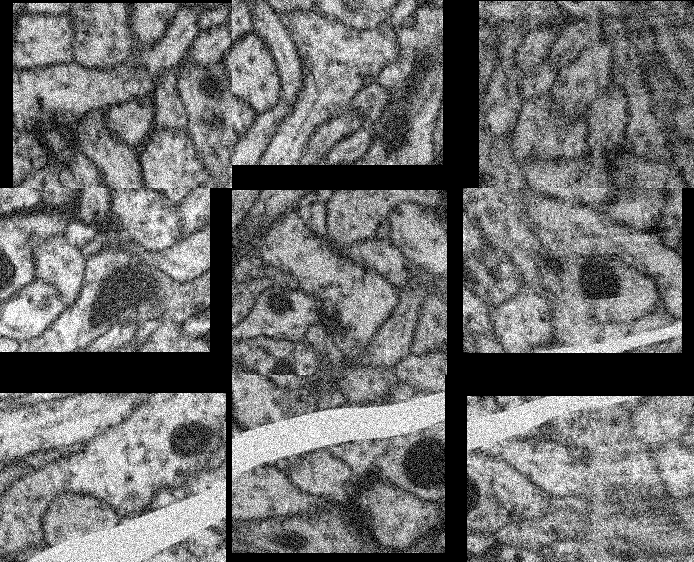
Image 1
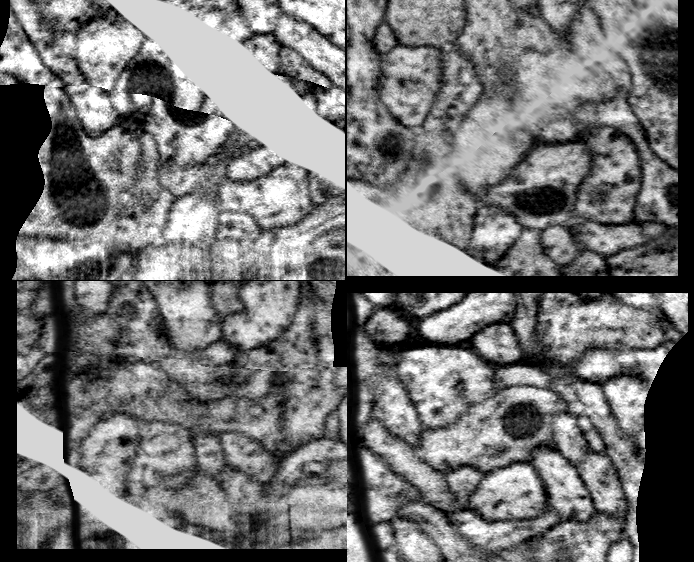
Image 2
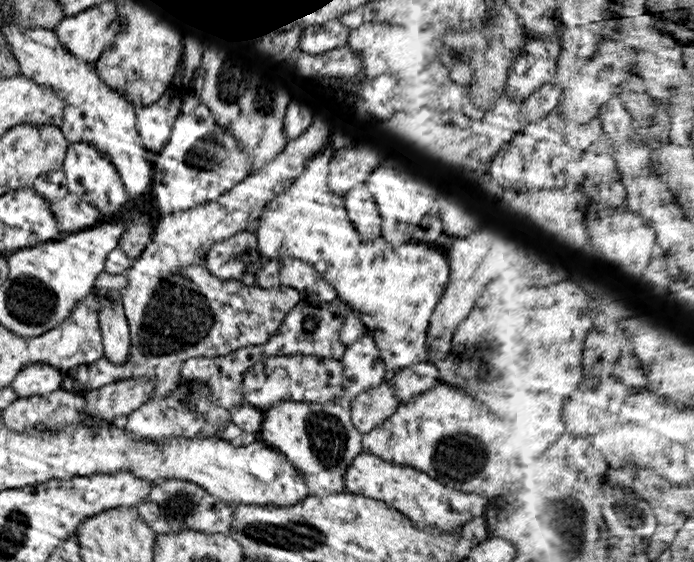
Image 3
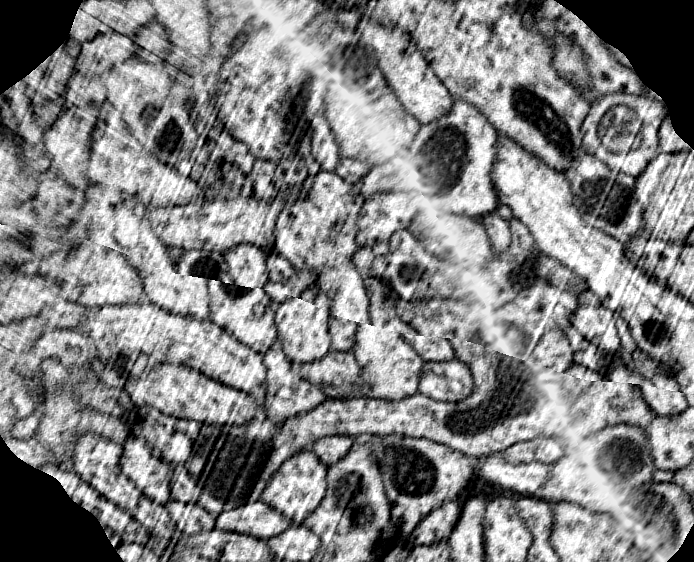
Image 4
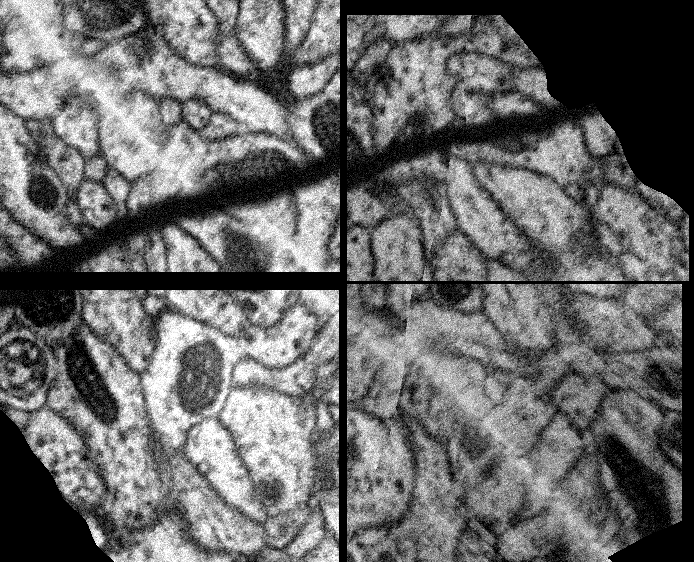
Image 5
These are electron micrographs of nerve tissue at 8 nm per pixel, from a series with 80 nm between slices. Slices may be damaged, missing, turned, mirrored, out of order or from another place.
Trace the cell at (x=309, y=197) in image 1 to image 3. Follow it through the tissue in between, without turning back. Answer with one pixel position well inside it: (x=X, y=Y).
(x=359, y=207)

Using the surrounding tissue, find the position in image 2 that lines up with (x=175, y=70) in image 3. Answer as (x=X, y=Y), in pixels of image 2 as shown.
(x=539, y=368)

